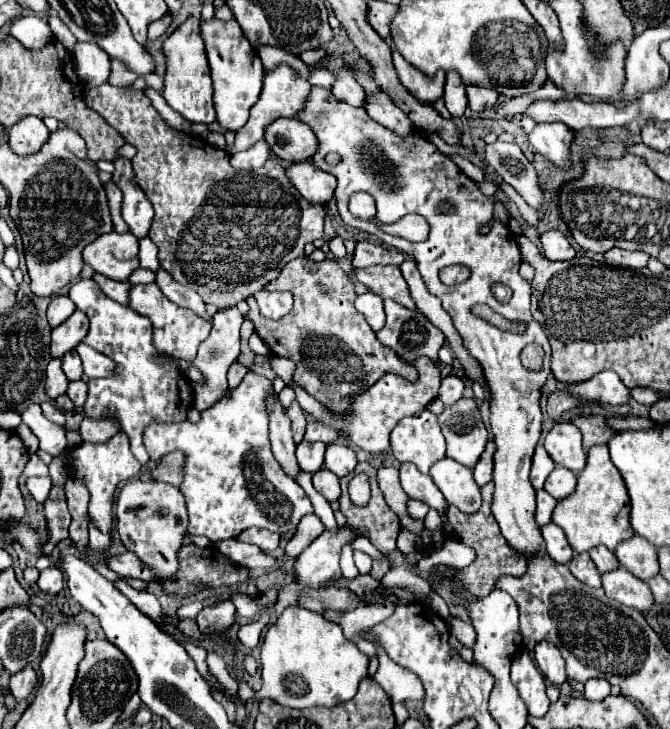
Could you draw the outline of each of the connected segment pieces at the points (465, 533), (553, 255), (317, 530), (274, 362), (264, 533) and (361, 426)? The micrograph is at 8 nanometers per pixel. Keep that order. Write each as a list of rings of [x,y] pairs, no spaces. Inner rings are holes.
[[[488,482],[486,486],[482,486],[482,500],[484,502],[482,502],[482,508],[476,514],[468,516],[468,514],[460,512],[456,506],[448,506],[448,510],[446,510],[448,524],[454,532],[454,536],[458,538],[458,542],[476,550],[476,560],[470,566],[466,566],[466,568],[446,568],[446,572],[450,572],[462,584],[464,592],[468,592],[472,598],[488,596],[494,590],[494,586],[496,586],[496,582],[502,574],[522,574],[522,572],[526,572],[526,558],[506,542],[506,538],[500,532],[498,522],[492,516],[492,510],[490,510],[492,494],[494,494],[494,482]]]
[[[556,230],[544,232],[540,236],[540,242],[544,248],[544,256],[548,260],[572,260],[576,256],[574,248],[570,246],[570,242],[564,238],[562,232],[556,232]]]
[[[306,514],[306,518],[300,520],[296,534],[292,536],[292,540],[286,544],[286,554],[296,558],[306,546],[310,546],[312,540],[316,540],[320,534],[324,532],[322,522],[318,520],[316,514]]]
[[[270,354],[268,360],[270,360],[270,366],[272,366],[272,370],[276,372],[276,376],[280,376],[280,378],[286,382],[286,386],[290,386],[290,384],[292,384],[294,364],[292,364],[290,360],[280,358],[280,356],[274,356],[274,354]]]
[[[248,528],[248,530],[242,530],[242,532],[238,534],[238,540],[256,544],[256,546],[260,546],[264,552],[272,552],[272,550],[278,548],[280,536],[278,536],[276,532],[264,530],[264,528]]]
[[[420,356],[414,360],[414,368],[418,370],[416,382],[410,382],[398,374],[388,372],[374,386],[370,386],[366,392],[358,394],[354,398],[354,402],[350,404],[350,410],[346,410],[346,412],[328,410],[318,400],[308,396],[304,390],[298,390],[298,386],[292,384],[292,388],[294,388],[296,400],[304,412],[312,414],[324,426],[330,426],[332,430],[346,436],[358,450],[364,450],[370,454],[382,454],[382,452],[390,450],[390,432],[394,430],[394,426],[404,416],[412,416],[416,412],[424,410],[432,400],[438,398],[438,390],[440,390],[440,366],[438,366],[438,362],[428,358],[428,356]]]

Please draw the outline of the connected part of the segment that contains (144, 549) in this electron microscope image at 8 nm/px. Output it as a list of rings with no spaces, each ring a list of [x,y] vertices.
[[[134,478],[126,482],[126,486],[120,490],[116,516],[118,516],[120,540],[126,546],[126,550],[134,552],[148,566],[154,566],[154,570],[158,570],[158,576],[166,578],[174,574],[174,570],[178,568],[176,552],[182,546],[182,538],[188,528],[186,504],[182,492],[166,482],[154,482],[154,480],[142,482]]]

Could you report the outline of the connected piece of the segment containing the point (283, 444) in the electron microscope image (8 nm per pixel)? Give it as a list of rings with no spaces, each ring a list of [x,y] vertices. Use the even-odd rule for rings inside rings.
[[[274,402],[274,406],[270,406],[270,440],[272,440],[272,452],[278,460],[278,464],[282,466],[282,470],[290,476],[296,478],[296,474],[300,472],[300,466],[296,462],[294,450],[296,444],[292,440],[292,430],[290,430],[290,418],[286,416],[284,408],[280,402]]]

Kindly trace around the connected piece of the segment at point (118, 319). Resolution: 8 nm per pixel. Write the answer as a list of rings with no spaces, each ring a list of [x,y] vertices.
[[[78,280],[70,286],[68,296],[76,304],[80,312],[84,312],[90,320],[90,330],[84,338],[84,344],[102,352],[104,356],[118,362],[116,374],[112,378],[88,380],[88,394],[84,412],[92,418],[116,416],[122,430],[130,438],[132,454],[144,466],[150,462],[144,452],[142,432],[146,426],[154,422],[182,422],[186,420],[186,410],[192,406],[192,394],[182,394],[182,390],[190,390],[190,380],[182,374],[182,370],[174,368],[168,360],[166,366],[158,366],[154,356],[158,354],[152,346],[152,326],[150,320],[136,314],[132,308],[122,306],[110,300],[94,280]]]

